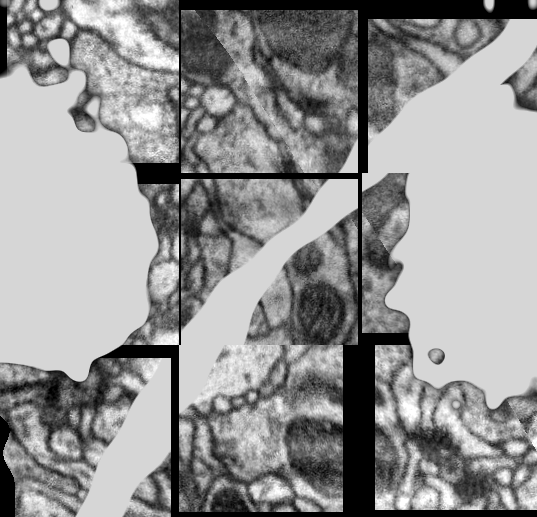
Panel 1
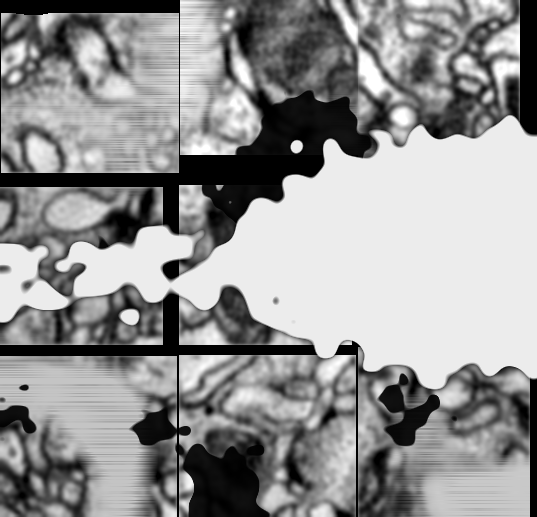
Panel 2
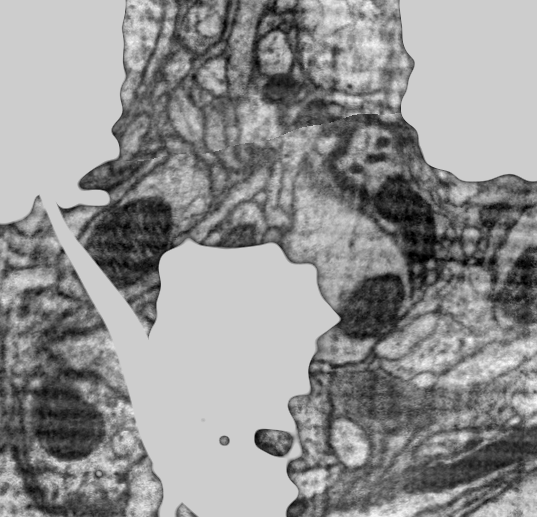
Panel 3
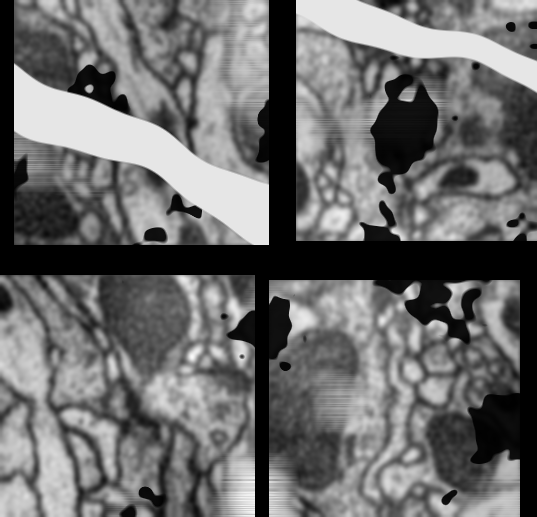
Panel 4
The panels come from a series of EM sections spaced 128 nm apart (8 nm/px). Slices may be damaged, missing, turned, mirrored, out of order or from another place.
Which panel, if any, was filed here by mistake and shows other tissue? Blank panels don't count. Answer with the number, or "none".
3

